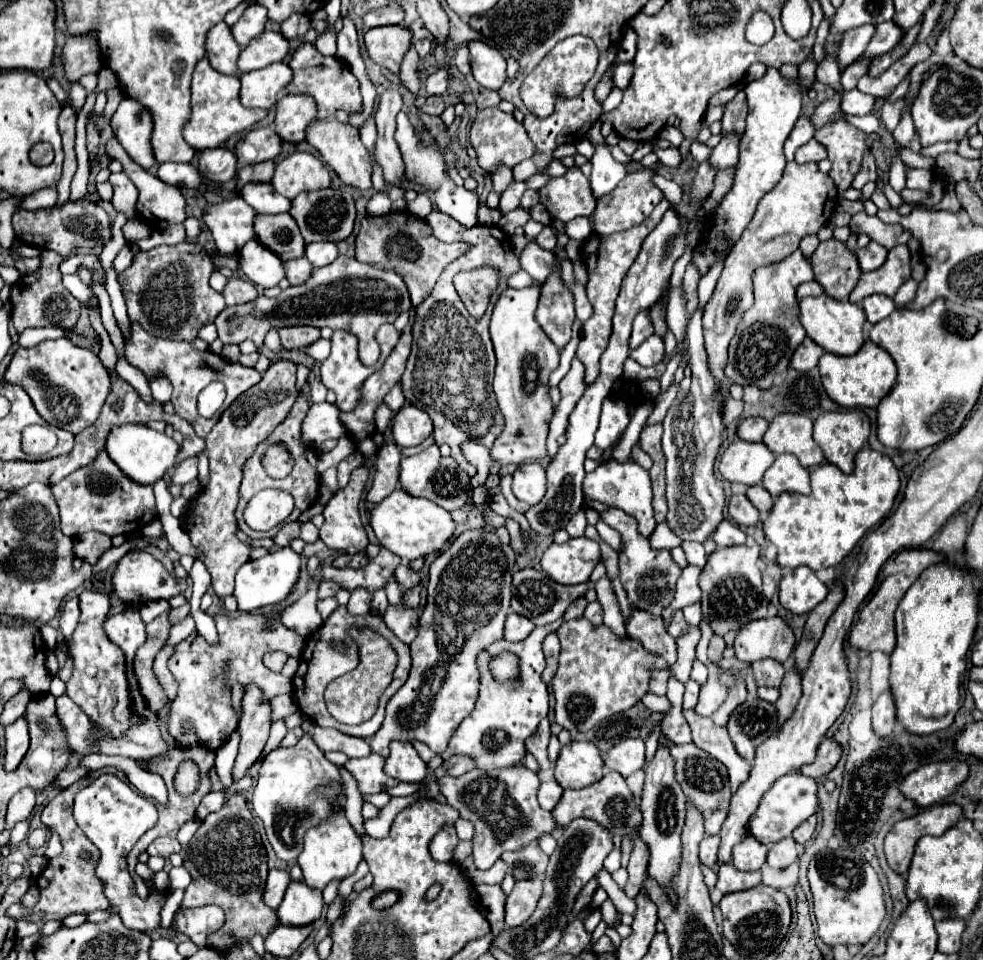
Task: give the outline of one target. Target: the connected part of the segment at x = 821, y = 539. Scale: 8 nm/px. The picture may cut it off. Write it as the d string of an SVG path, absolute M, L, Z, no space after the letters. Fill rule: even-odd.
M864 447L856 455L854 473L846 475L838 467L826 463L810 473L810 495L782 493L778 495L770 515L764 521L766 537L778 547L780 567L806 565L814 571L838 565L878 521L882 521L896 499L900 479L890 457Z

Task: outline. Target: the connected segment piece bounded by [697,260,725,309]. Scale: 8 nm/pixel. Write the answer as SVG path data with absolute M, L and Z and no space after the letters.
M725 260L717 262L705 276L700 278L697 289L699 298L697 309L703 309L711 298L716 287L717 280L719 279L723 270L724 261Z

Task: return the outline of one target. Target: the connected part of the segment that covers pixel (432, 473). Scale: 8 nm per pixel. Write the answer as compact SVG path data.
M430 445L428 449L424 449L418 455L402 457L400 485L406 493L410 493L414 497L426 497L446 511L460 509L472 497L472 487L468 491L468 473L464 469L460 469L460 465L456 463L454 457L442 457L438 445Z

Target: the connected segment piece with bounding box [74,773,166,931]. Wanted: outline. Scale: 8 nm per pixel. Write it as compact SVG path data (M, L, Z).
M104 773L76 795L74 819L80 825L80 829L86 833L86 837L102 853L96 875L104 881L104 893L110 899L112 909L118 911L118 915L122 917L122 923L128 929L136 929L136 931L158 929L160 911L166 903L166 893L154 889L154 891L150 891L150 897L140 899L136 895L136 885L132 881L130 873L126 871L126 855L130 853L134 843L140 839L140 835L156 825L156 819L158 819L156 805L152 801L148 801L146 797L142 797L136 789L132 789L118 775Z

